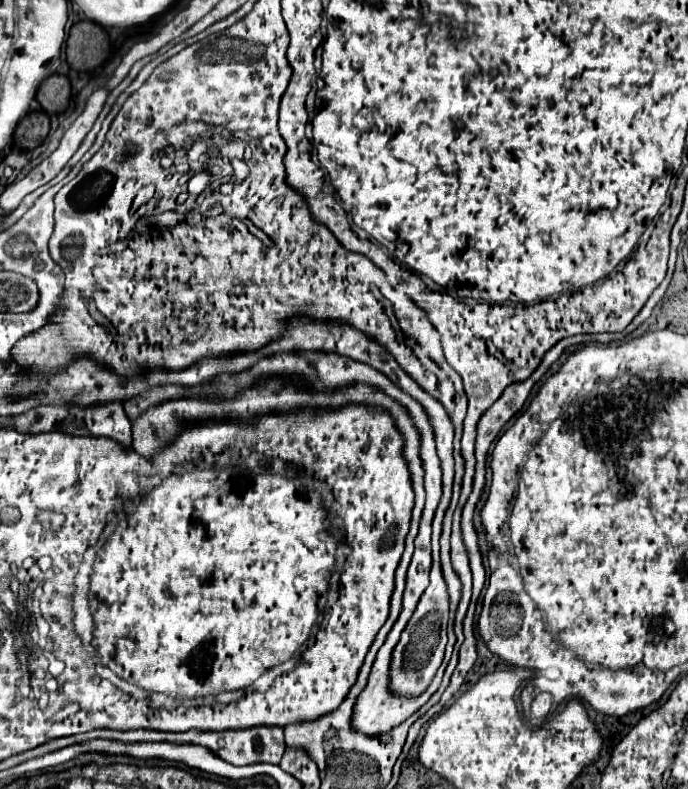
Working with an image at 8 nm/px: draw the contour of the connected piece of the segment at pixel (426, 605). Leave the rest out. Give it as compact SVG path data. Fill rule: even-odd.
M439 501L435 517L433 517L433 567L429 573L429 587L423 591L415 613L411 615L407 627L401 633L399 643L393 649L391 655L391 667L389 667L389 687L395 691L395 695L421 695L433 681L441 661L443 651L447 643L447 619L449 619L449 595L445 589L445 581L441 575L441 563L439 563L439 535L441 535L441 521L445 513L445 501Z

